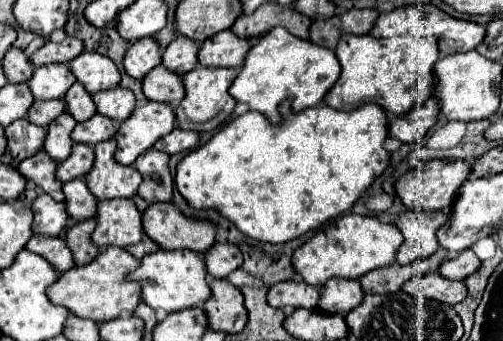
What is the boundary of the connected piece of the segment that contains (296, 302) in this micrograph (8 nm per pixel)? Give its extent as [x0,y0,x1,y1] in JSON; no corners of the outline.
[268,282,320,308]

